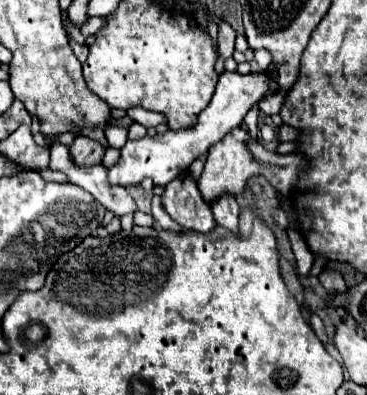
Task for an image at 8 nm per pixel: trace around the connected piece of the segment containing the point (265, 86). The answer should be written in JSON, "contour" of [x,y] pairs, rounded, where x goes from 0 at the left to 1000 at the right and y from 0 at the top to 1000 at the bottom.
{"contour":[[[608,182],[597,192],[580,253],[542,289],[531,319],[493,324],[493,329],[455,329],[444,339],[395,344],[384,354],[346,354],[346,365],[330,375],[324,410],[292,430],[297,461],[313,471],[357,471],[357,466],[379,466],[395,451],[411,451],[422,471],[450,476],[466,456],[477,456],[493,435],[504,435],[526,415],[526,405],[553,395],[580,365],[591,365],[635,324],[657,319],[678,273],[700,263],[728,233],[749,233],[749,228],[755,223],[733,213],[733,182],[673,187],[673,192],[657,192],[646,182]]]}

